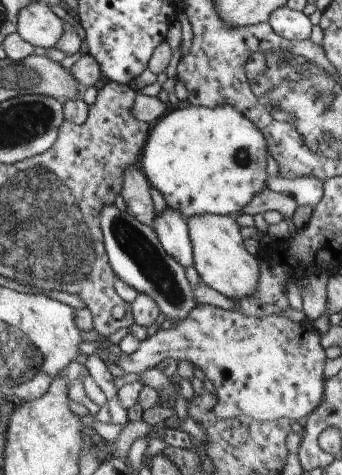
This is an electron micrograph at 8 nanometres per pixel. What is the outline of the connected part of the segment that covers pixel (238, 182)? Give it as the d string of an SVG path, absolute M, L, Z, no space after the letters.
M183 103L171 107L150 127L138 166L149 186L162 194L164 204L179 211L183 218L203 214L234 216L266 188L267 151L266 140L258 128L231 105L207 108Z

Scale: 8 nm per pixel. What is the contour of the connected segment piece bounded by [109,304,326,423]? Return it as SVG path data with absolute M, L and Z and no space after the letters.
M196 304L180 323L173 324L167 330L149 333L134 352L122 356L117 365L109 366L114 373L140 373L157 366L165 358L191 363L197 373L204 375L213 384L216 396L214 413L219 419L249 417L261 422L287 419L289 422L302 423L323 396L326 357L323 347L319 345L319 336L309 322L294 321L285 315L248 317L237 311Z

